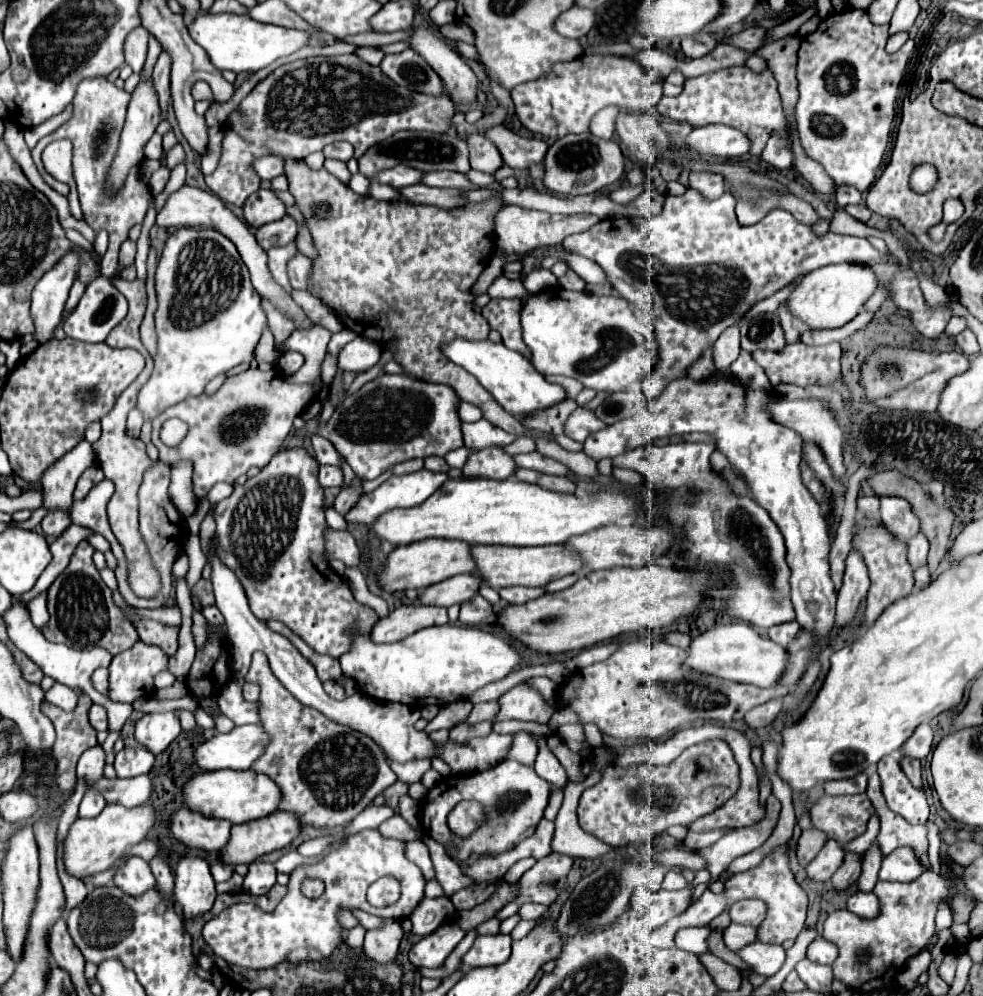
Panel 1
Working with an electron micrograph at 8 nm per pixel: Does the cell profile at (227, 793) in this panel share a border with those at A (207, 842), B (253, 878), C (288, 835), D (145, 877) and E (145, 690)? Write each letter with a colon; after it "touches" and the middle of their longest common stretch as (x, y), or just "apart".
A: touches (209, 816)
B: apart
C: touches (256, 818)
D: apart
E: apart

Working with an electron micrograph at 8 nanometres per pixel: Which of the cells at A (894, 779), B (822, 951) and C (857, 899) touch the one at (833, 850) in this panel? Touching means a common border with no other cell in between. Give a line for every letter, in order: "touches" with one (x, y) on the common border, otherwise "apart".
A: apart
B: apart
C: apart

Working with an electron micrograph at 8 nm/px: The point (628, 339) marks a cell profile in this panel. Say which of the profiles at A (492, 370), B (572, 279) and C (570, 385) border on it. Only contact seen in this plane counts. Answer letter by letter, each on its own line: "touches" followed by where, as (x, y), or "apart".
A: touches (534, 368)
B: touches (568, 289)
C: touches (568, 377)

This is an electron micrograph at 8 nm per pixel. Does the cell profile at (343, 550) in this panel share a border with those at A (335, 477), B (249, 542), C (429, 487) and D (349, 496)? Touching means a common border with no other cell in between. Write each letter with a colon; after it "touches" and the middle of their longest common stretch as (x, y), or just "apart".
A: apart
B: touches (325, 545)
C: touches (338, 530)
D: apart

